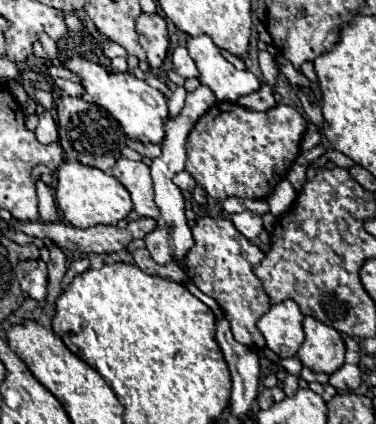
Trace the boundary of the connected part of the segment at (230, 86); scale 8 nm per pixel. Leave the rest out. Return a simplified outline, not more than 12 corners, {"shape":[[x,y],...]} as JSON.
{"shape":[[207,34],[185,44],[199,80],[217,100],[237,102],[261,88],[227,62]]}

